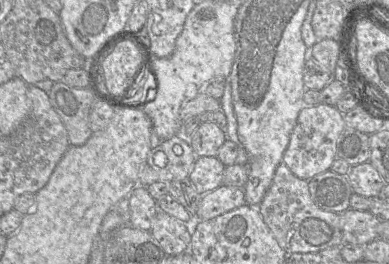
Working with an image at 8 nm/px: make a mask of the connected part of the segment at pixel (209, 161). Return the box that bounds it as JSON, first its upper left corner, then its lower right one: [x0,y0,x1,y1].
[189,156,225,195]

